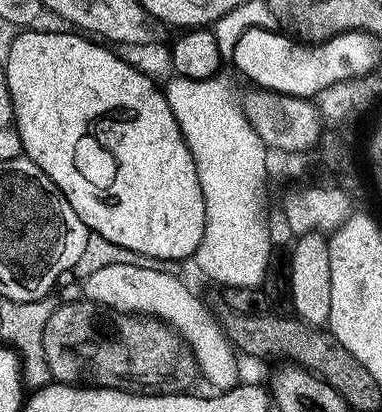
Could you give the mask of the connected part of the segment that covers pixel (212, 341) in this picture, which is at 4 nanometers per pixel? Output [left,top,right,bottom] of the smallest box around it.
[84,265,238,390]

